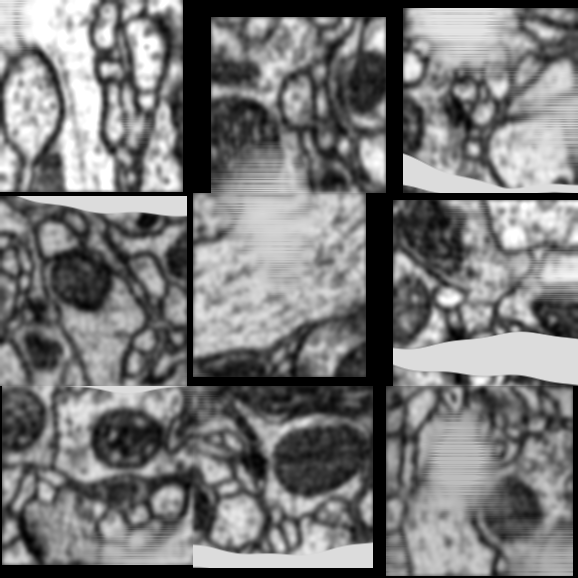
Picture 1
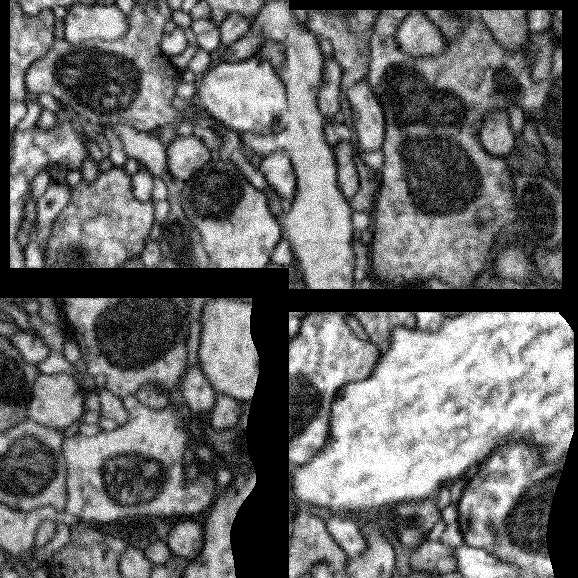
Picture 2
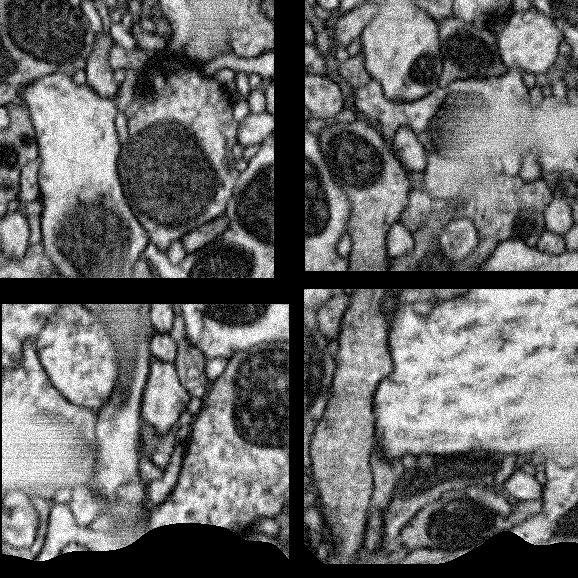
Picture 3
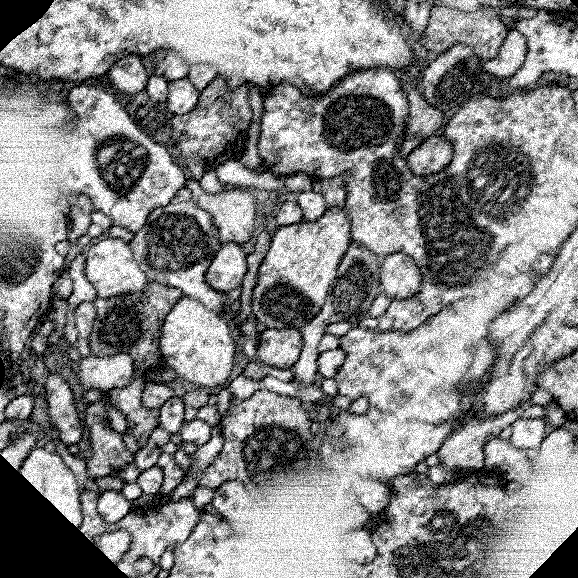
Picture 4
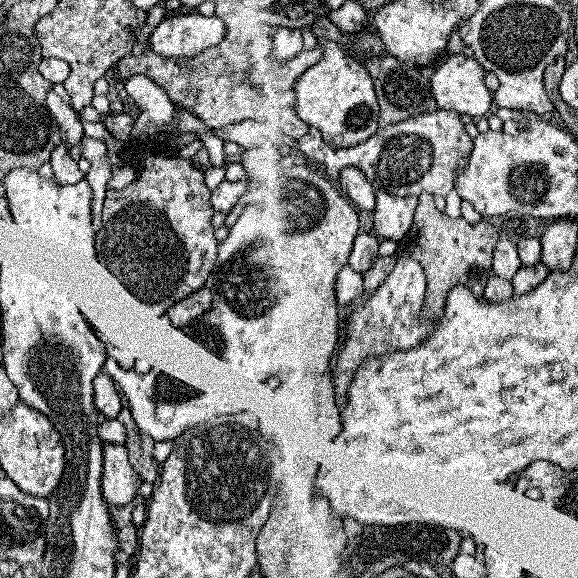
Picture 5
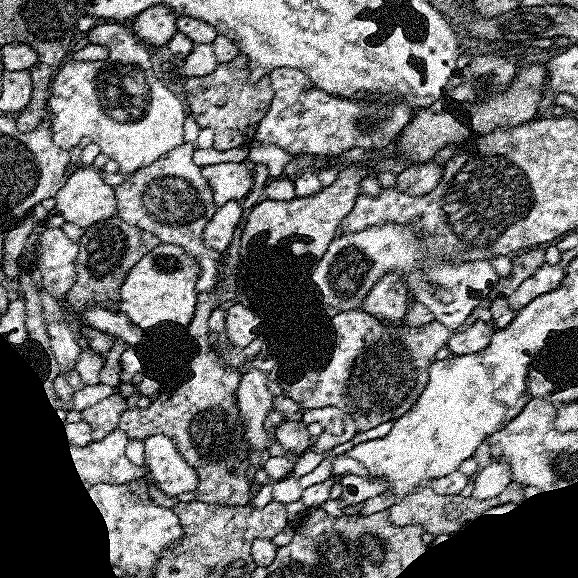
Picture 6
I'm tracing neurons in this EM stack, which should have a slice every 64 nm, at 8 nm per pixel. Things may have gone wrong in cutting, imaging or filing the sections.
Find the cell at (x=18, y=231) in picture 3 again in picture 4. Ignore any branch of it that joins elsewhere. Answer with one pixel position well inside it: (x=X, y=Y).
(x=558, y=444)

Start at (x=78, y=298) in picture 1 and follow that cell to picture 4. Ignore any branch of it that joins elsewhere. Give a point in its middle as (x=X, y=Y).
(x=294, y=276)

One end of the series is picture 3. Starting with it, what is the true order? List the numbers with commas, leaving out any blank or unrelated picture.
3, 5, 6, 1, 2, 4

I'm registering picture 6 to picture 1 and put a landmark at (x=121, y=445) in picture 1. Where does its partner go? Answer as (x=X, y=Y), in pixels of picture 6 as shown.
(x=132, y=96)

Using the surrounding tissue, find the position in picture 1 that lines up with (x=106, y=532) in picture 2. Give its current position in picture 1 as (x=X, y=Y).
(x=89, y=494)

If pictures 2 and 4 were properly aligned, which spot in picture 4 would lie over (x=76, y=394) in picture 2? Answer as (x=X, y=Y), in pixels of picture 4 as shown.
(x=91, y=254)

